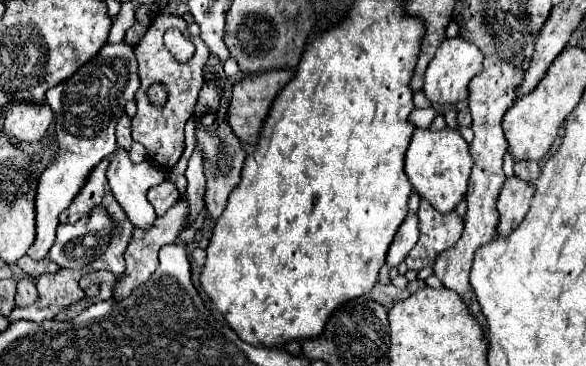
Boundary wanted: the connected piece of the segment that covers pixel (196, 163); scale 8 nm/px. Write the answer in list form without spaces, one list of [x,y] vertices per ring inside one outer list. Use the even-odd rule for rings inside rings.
[[[195,147],[191,159],[189,159],[189,167],[185,171],[187,177],[187,201],[189,201],[189,209],[191,209],[191,219],[189,223],[193,223],[199,215],[199,211],[203,209],[203,195],[205,195],[205,173],[203,173],[203,153],[199,147]]]

